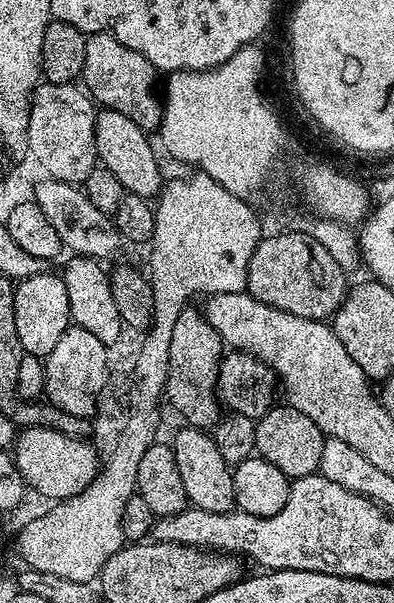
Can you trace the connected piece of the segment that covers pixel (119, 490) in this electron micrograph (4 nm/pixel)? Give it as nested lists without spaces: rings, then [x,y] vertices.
[[[148,387],[140,395],[136,395],[135,410],[131,410],[131,426],[127,426],[127,434],[123,434],[123,442],[119,442],[119,454],[106,459],[101,473],[81,493],[72,498],[56,501],[55,506],[48,514],[40,518],[31,518],[19,530],[19,554],[24,558],[26,565],[37,572],[53,572],[53,576],[65,576],[74,582],[94,583],[103,570],[105,560],[113,556],[125,544],[121,516],[125,512],[125,504],[137,492],[137,468],[141,464],[141,456],[145,456],[145,446],[151,442],[151,433],[155,429],[155,391]]]

